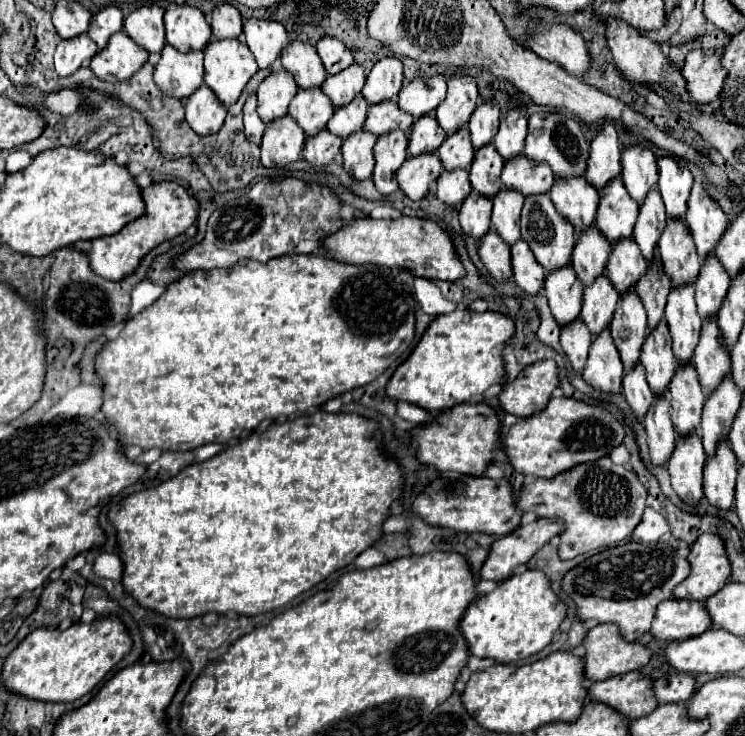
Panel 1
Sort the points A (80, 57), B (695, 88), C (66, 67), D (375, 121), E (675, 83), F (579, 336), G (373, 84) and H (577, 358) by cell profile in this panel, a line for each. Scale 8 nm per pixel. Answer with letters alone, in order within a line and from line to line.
A C
B
D
E
F H
G

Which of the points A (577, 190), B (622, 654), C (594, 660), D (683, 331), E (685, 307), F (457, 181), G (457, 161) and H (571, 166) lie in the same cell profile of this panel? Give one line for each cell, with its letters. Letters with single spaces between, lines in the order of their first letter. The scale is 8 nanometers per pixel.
A
B C
D E
F
G
H

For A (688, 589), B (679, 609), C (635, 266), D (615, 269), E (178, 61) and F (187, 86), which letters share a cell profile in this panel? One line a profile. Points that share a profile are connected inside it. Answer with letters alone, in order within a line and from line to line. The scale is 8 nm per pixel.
A
B
C D
E F

